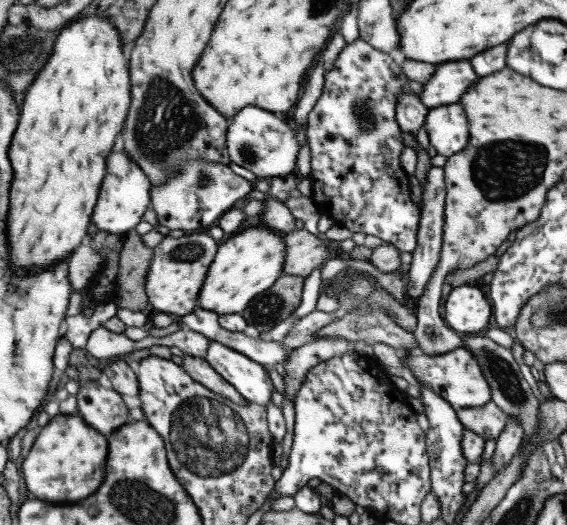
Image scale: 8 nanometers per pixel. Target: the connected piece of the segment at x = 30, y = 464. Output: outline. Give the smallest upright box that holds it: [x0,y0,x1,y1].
[22,415,106,502]

